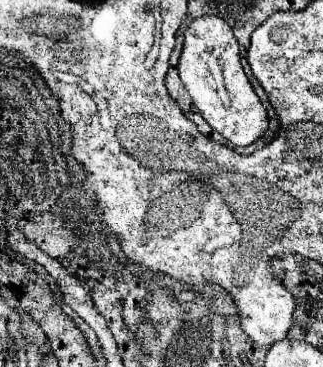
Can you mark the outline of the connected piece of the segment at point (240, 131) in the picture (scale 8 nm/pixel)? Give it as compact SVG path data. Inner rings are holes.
M202 16L188 26L178 70L202 118L234 146L248 146L268 130L266 108L242 70L238 42L225 20Z

